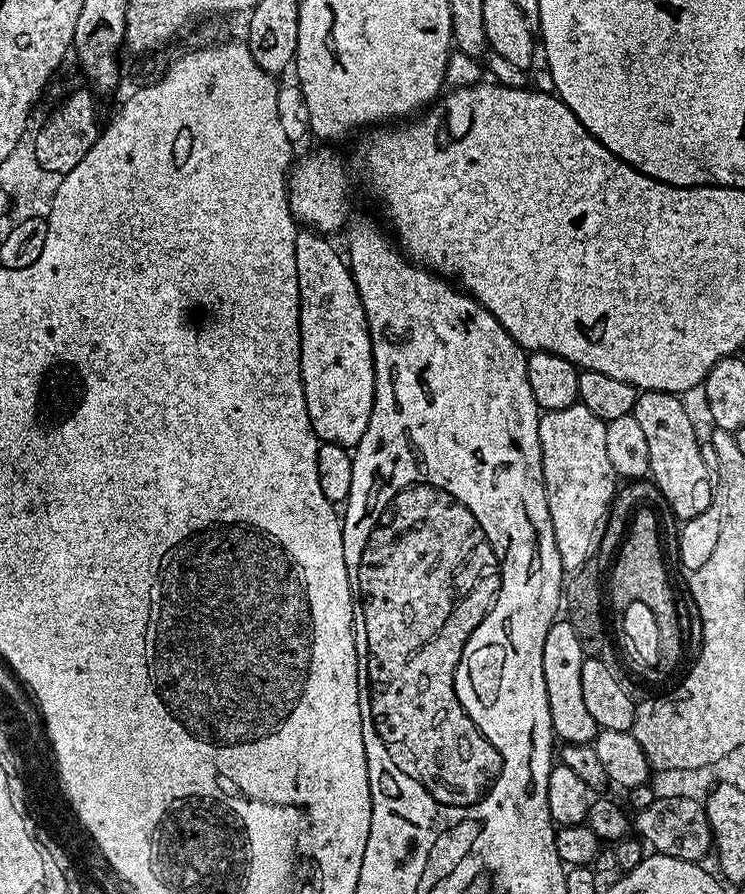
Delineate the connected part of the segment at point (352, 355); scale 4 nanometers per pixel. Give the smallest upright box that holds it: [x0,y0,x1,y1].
[296,230,376,450]

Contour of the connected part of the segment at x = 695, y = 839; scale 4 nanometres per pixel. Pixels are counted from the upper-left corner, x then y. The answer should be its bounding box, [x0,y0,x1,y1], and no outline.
[632,796,714,863]

